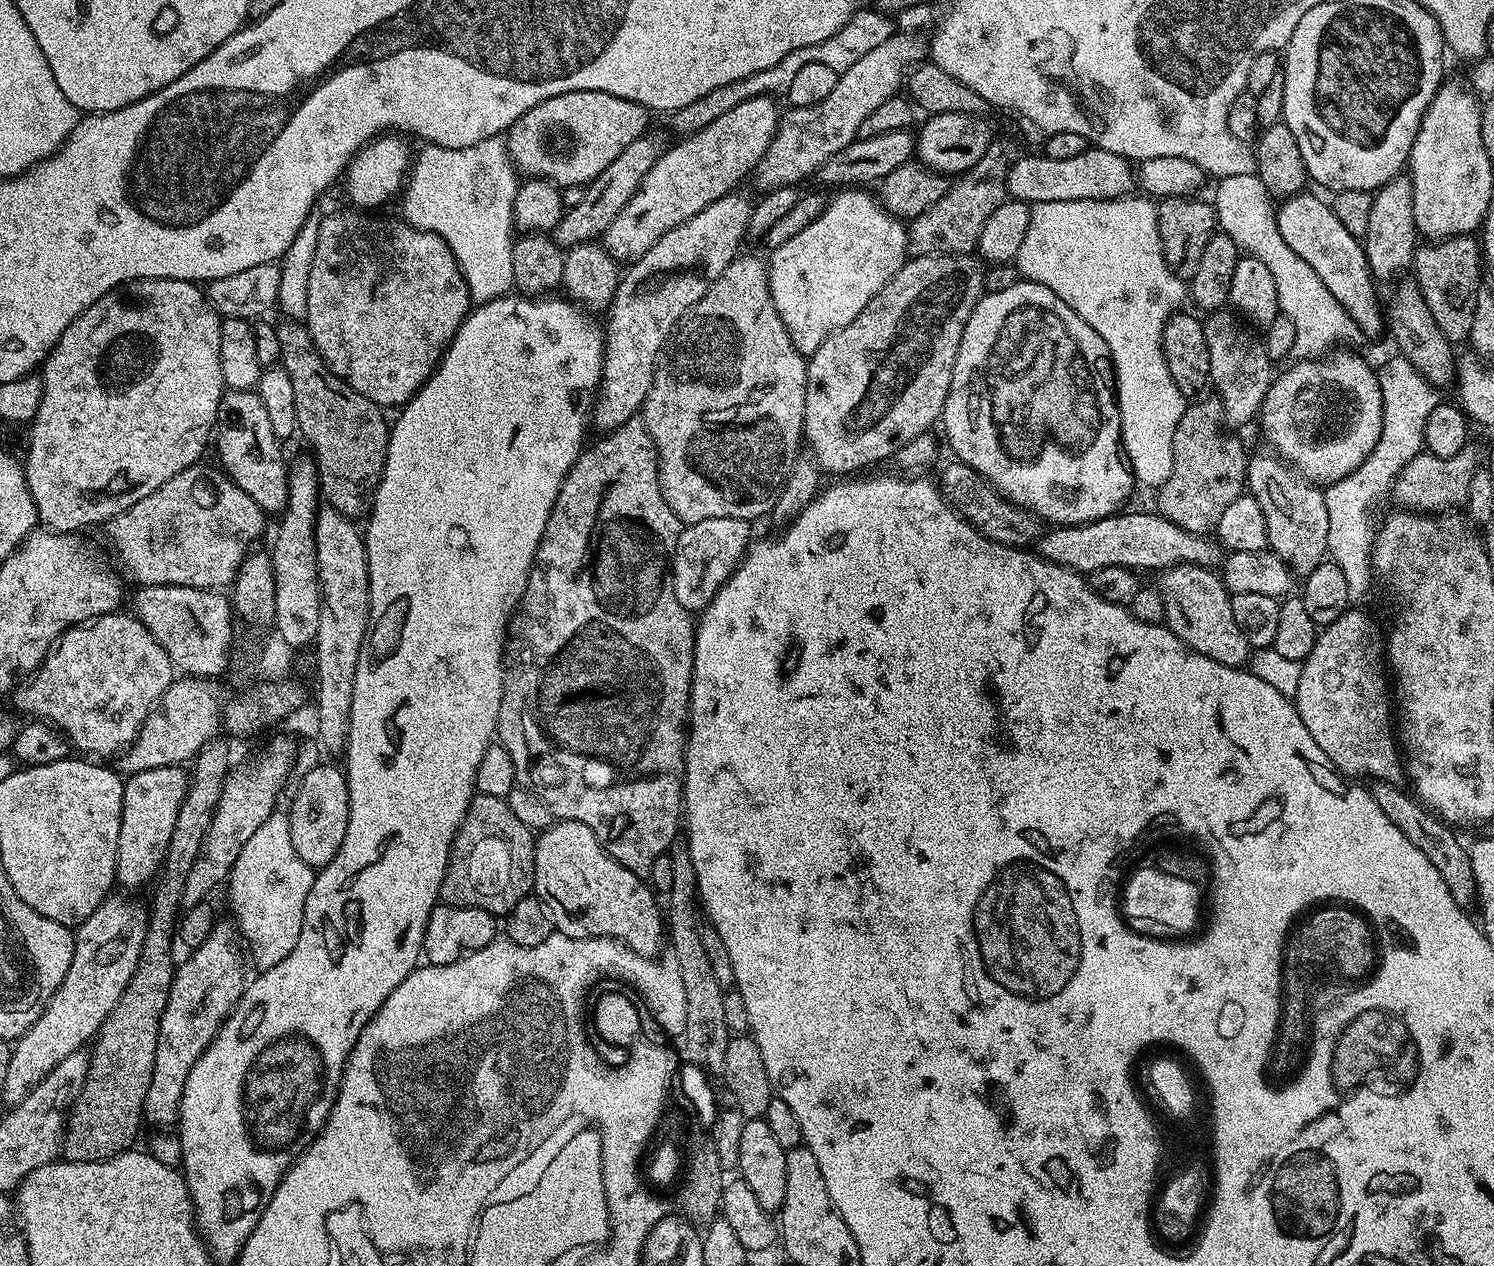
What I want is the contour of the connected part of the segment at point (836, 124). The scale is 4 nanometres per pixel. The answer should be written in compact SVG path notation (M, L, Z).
M893 31L886 42L863 55L850 69L839 73L837 84L826 98L812 105L789 107L789 112L781 115L770 146L756 166L754 180L760 190L791 188L799 185L799 180L819 173L820 167L830 162L838 150L850 146L853 138L860 136L862 122L870 118L872 111L905 87L910 69L925 56L925 41L923 44L916 36Z

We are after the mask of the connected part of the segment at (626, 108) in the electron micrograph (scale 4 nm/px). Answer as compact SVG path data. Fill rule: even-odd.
M578 90L538 102L508 127L508 157L524 178L551 180L557 186L592 183L630 142L645 135L649 109L614 94Z

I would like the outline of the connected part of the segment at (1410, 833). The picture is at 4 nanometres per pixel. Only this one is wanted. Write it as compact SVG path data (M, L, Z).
M1384 780L1375 781L1371 785L1370 794L1382 806L1382 814L1410 838L1430 858L1430 863L1434 865L1434 870L1442 874L1442 882L1446 882L1446 887L1450 890L1450 895L1454 897L1454 902L1465 910L1473 907L1476 895L1476 883L1474 882L1474 866L1470 866L1468 848L1458 837L1455 836L1453 829L1445 824L1434 812L1430 811L1415 795L1401 791L1402 788L1397 784L1387 784Z

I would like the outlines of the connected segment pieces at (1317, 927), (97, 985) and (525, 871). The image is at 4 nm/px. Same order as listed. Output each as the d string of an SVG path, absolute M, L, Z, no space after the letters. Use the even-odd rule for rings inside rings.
M1321 896L1316 899L1309 900L1304 905L1301 905L1300 909L1294 913L1290 918L1290 926L1288 927L1288 938L1286 941L1286 951L1280 956L1280 979L1282 981L1282 993L1277 1001L1276 1021L1274 1022L1274 1031L1268 1041L1266 1055L1264 1057L1264 1064L1259 1066L1260 1081L1264 1084L1265 1088L1269 1088L1272 1092L1285 1092L1288 1088L1293 1089L1294 1085L1299 1084L1304 1071L1307 1066L1313 1063L1312 1052L1315 1049L1314 1033L1317 1025L1320 1024L1322 1015L1326 1014L1331 1007L1339 1007L1345 1005L1351 996L1356 996L1361 990L1363 983L1374 981L1377 978L1378 972L1382 970L1382 957L1383 957L1383 937L1380 933L1379 925L1376 924L1375 917L1371 916L1371 913L1367 912L1367 909L1363 909L1362 906L1355 906L1350 908L1350 904L1354 904L1354 901L1348 899L1348 897L1337 896Z
M116 895L107 896L98 910L94 910L94 914L75 929L74 962L70 962L70 970L66 970L62 986L58 986L44 1007L38 1022L34 1022L34 1026L15 1041L6 1070L6 1082L2 1085L5 1105L22 1102L22 1098L26 1098L38 1082L46 1079L62 1058L81 1051L99 1032L114 1006L118 1006L134 970L140 964L148 918L143 907L140 909L134 901Z
M473 795L452 843L448 869L440 887L440 900L446 904L481 908L497 918L503 917L514 910L522 898L533 895L536 887L535 857L533 829L518 822L507 799L502 796Z

